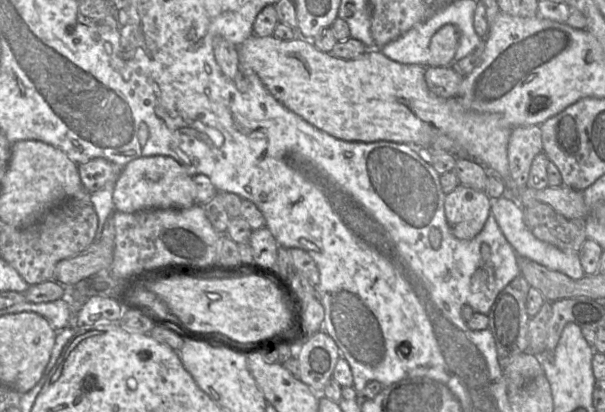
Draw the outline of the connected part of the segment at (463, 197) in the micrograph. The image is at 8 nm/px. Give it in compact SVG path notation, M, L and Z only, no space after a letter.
M459 184L445 197L445 215L452 234L463 240L474 238L491 213L491 204L485 191Z

